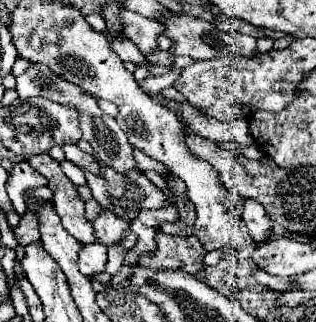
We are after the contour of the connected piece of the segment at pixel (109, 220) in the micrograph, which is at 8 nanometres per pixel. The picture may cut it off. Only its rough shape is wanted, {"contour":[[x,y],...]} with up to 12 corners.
{"contour":[[100,214],[92,226],[100,244],[120,242],[126,250],[136,244],[132,220]]}

